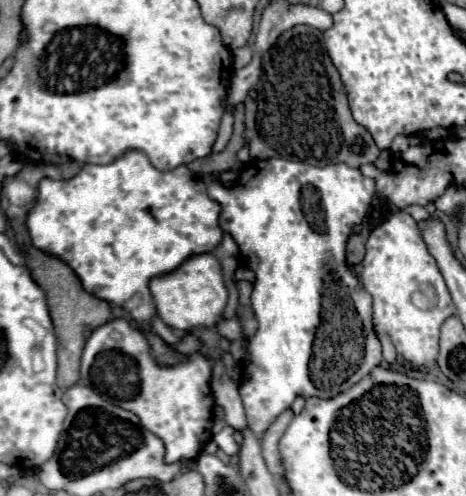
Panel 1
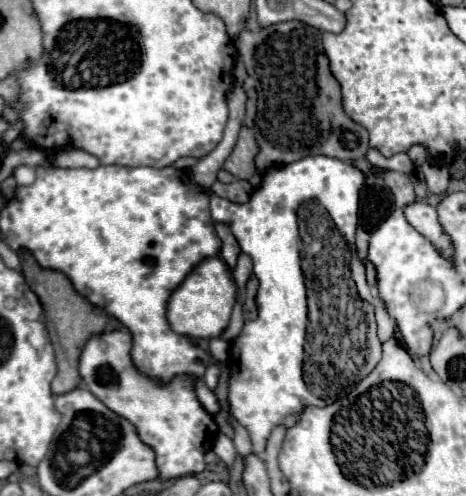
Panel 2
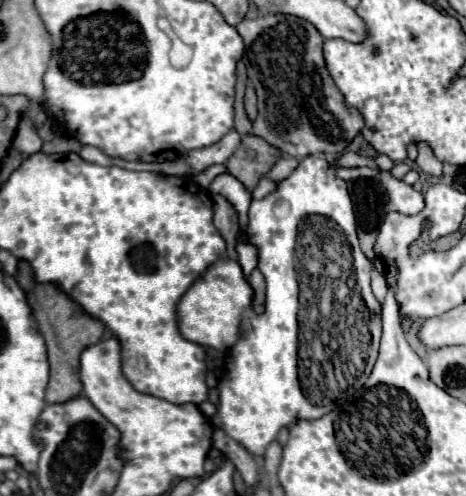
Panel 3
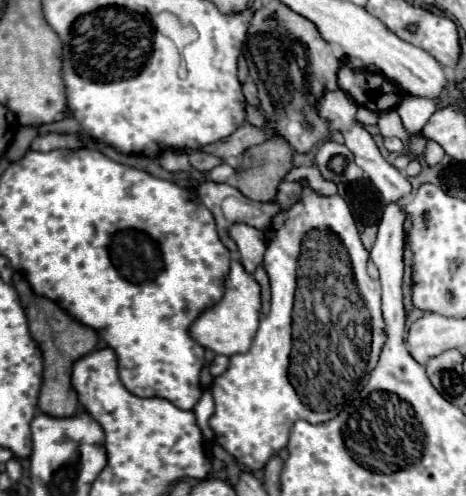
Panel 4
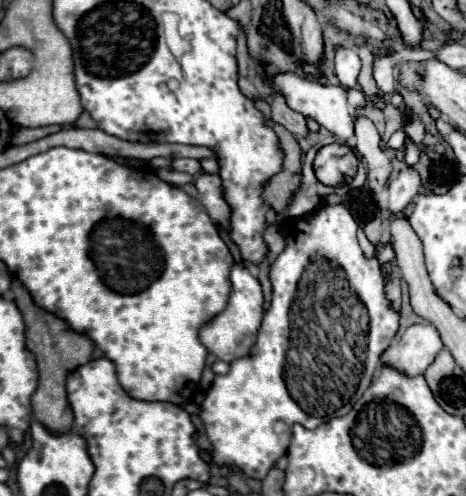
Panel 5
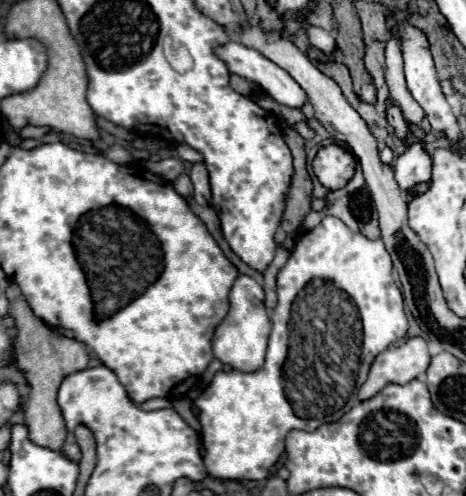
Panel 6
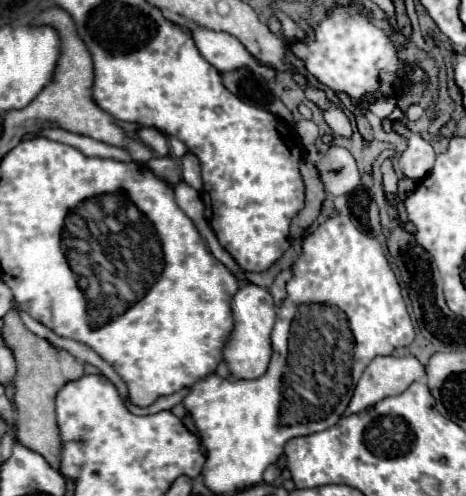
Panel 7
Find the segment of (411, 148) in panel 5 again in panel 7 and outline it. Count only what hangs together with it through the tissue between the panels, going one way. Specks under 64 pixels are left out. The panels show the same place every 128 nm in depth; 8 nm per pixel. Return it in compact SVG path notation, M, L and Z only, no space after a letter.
M388 96L388 98L380 98L378 102L374 100L374 102L372 102L372 106L370 106L368 110L370 110L370 112L374 112L378 118L386 118L386 116L392 112L392 108L394 108L394 106L396 106L394 98L390 98L390 96Z

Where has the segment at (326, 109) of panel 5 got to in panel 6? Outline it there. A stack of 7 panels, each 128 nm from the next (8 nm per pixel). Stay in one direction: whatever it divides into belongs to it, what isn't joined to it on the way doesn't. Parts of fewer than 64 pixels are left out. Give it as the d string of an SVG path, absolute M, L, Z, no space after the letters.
M236 40L226 42L224 46L214 48L214 54L226 62L232 74L238 74L246 80L262 86L278 104L300 108L306 102L302 88L290 78L286 70L264 58L258 50L248 48Z

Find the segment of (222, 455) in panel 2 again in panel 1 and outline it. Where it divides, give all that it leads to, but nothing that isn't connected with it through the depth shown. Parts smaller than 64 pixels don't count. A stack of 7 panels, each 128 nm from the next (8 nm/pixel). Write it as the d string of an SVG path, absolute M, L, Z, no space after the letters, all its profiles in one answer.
M226 426L222 432L218 432L214 436L214 442L228 456L234 456L238 452L238 446L236 446L236 440L234 440L234 428L230 428L230 426Z

